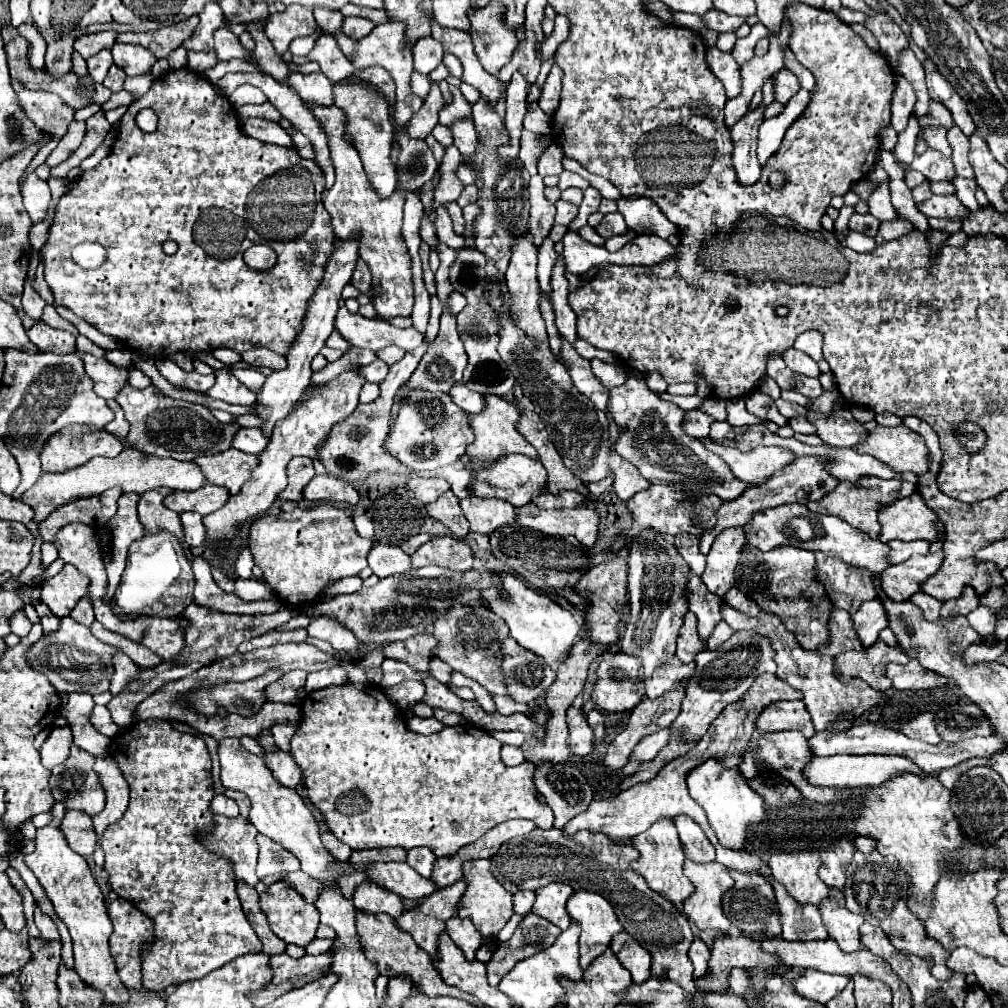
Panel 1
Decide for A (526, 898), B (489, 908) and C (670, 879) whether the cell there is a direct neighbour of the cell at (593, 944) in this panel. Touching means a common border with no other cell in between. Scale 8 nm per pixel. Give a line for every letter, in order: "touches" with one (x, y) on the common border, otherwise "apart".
A: apart
B: apart
C: apart

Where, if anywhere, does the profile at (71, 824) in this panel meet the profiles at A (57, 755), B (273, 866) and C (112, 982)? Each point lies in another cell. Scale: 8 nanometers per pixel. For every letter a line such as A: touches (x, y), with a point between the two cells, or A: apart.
A: apart
B: apart
C: touches (67, 842)

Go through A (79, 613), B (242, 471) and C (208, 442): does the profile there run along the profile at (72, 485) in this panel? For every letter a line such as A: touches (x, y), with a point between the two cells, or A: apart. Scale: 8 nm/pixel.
A: apart
B: touches (201, 471)
C: touches (160, 456)

